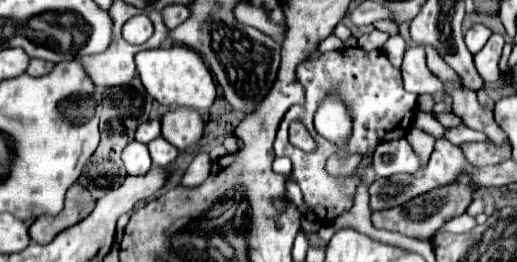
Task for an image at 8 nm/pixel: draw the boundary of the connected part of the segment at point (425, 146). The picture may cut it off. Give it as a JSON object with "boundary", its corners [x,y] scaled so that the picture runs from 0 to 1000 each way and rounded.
{"boundary":[[[795,489],[783,527],[799,557],[799,573],[814,595],[814,618],[822,634],[822,618],[830,611],[830,588],[838,580],[838,550],[841,550],[845,527],[834,519],[834,511],[826,511],[826,504],[818,504],[818,496],[810,496],[810,489]]]}

